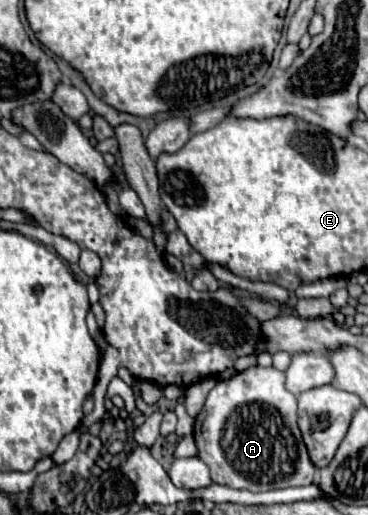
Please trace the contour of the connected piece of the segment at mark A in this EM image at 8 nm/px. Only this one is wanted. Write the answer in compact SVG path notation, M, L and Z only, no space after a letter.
M249 367L231 379L221 379L207 395L205 407L195 419L195 443L199 459L211 469L211 479L219 485L233 489L247 489L253 493L311 485L315 479L315 467L309 461L305 443L297 427L297 401L295 395L285 389L285 373L273 367Z

